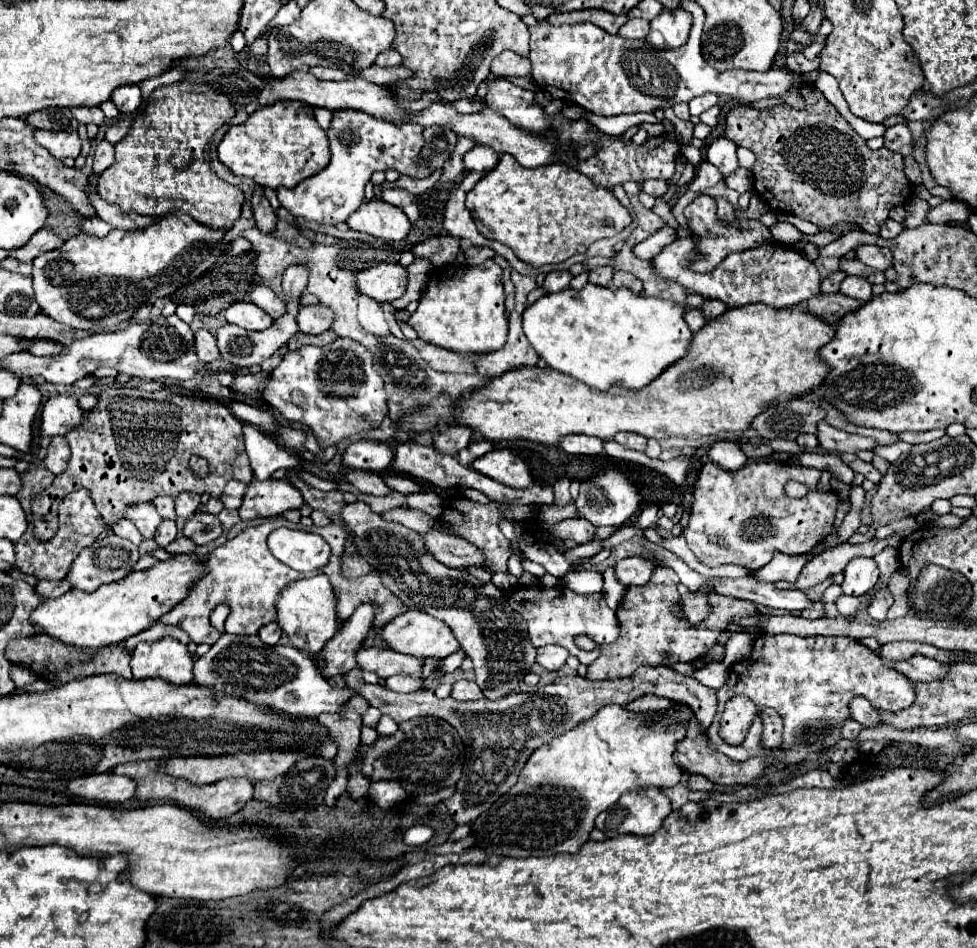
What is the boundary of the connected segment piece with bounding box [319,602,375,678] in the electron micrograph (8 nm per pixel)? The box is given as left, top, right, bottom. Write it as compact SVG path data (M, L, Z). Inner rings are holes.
M371 602L357 606L355 614L347 622L343 622L335 638L331 638L319 652L327 662L327 666L321 670L325 678L345 674L353 666L357 666L355 650L359 650L359 646L363 646L365 638L371 634L371 622L375 622L375 606L371 606Z

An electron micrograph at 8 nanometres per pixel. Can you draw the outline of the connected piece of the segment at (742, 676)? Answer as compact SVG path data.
M763 634L755 640L753 644L753 652L751 652L751 658L749 658L749 664L747 660L743 664L737 664L731 668L731 674L725 682L723 688L719 688L717 696L719 696L719 708L717 708L717 714L713 718L713 724L707 728L707 734L709 734L709 740L711 744L723 752L725 756L729 756L731 760L737 760L737 762L743 762L747 758L753 758L753 756L763 756L765 750L761 748L761 734L759 730L749 730L743 744L739 746L733 746L733 744L727 744L721 734L719 734L719 726L721 726L721 714L725 710L725 704L737 696L737 694L743 694L747 696L749 700L753 700L755 706L763 708L763 706L769 706L769 708L775 708L781 718L783 718L783 750L785 750L785 762L791 766L799 760L803 760L807 754L811 752L819 752L823 748L829 748L833 744L839 742L841 738L841 722L849 718L849 710L847 710L847 704L849 704L849 698L857 696L857 694L863 694L873 708L877 710L891 710L891 712L899 712L903 708L909 708L915 700L915 692L913 692L913 686L911 686L911 680L907 680L903 674L895 672L893 668L889 668L875 652L871 652L869 648L865 648L863 644L851 640L851 638L831 638L831 636L795 636L795 634Z

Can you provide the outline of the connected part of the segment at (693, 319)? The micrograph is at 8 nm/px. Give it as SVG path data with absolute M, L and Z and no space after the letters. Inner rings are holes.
M689 310L689 312L685 312L685 322L687 322L687 326L689 326L691 332L697 332L697 330L703 328L705 318L703 318L701 310Z

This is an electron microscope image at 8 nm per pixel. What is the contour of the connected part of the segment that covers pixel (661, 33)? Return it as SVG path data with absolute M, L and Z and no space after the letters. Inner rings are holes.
M683 8L663 10L655 20L651 20L651 32L647 42L657 50L675 50L683 46L691 32L691 14Z

